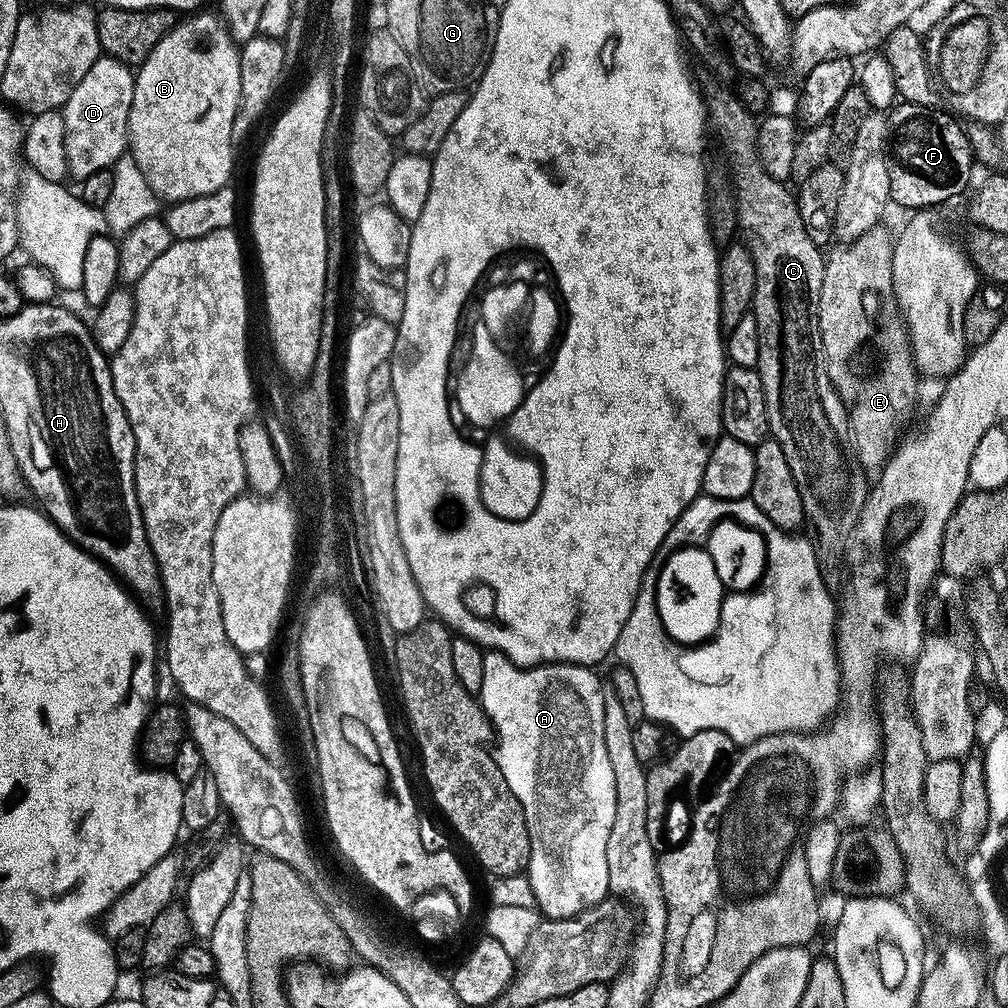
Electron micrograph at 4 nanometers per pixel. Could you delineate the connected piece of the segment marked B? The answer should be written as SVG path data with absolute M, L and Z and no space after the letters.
M200 10L195 14L185 15L188 16L185 20L184 17L177 19L171 30L149 50L147 56L141 59L134 72L133 102L130 103L127 147L130 149L131 156L136 159L137 166L145 176L146 182L164 202L175 202L217 192L220 188L229 187L228 179L232 176L232 147L234 147L232 127L240 105L240 49L237 41L232 39L232 33L228 31L223 19L215 11L212 11L213 13L204 11Z

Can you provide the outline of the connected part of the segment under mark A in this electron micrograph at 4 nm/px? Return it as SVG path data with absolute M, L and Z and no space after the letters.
M484 652L485 670L482 688L478 699L484 707L484 713L492 722L494 729L494 751L496 761L506 778L506 786L518 798L522 814L526 818L526 830L530 834L530 858L526 875L530 890L534 890L536 908L549 920L569 920L579 912L585 912L609 895L608 871L606 870L606 841L610 838L610 826L614 826L614 769L610 766L610 757L606 754L606 734L604 733L604 688L591 667L582 664L535 664L533 668L522 668L510 662L501 652Z

